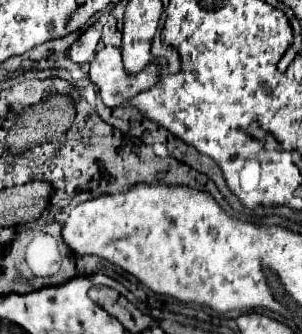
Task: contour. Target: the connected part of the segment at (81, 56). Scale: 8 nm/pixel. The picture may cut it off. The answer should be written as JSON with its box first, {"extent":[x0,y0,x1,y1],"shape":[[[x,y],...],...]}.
{"extent":[70,25,100,63],"shape":[[[90,25],[86,31],[82,31],[78,41],[70,47],[70,59],[74,63],[90,63],[96,55],[98,41],[100,41],[100,29]]]}

